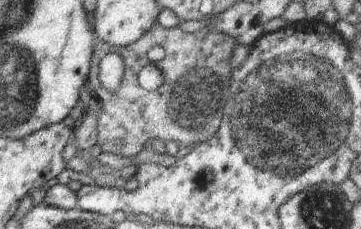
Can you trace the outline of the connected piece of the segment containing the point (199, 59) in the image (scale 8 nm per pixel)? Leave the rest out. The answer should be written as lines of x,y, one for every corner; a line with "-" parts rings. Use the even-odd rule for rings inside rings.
158,22
155,23
137,42
126,47
116,47
96,38
91,57
91,68
89,69
88,81
92,88
93,97
101,104
101,113
98,116
97,142
102,152
109,152
115,156
131,158
138,155
144,148
145,142
153,138
163,141
175,140
181,146
195,146
197,143
205,142
217,134
218,128
222,124
225,109
228,107
228,93
233,81
231,55
233,47
238,44
233,37
223,33
212,31
204,27
201,30
186,33
180,27
166,29
-
154,46
162,46
165,50
165,57
155,63
155,68
159,68
163,73
163,84
155,90
148,91
139,86
137,74
144,66
150,62
147,59
147,52
-
109,53
118,54
124,64
124,75
121,79
119,90
110,93
105,90
98,81
99,63
102,56

